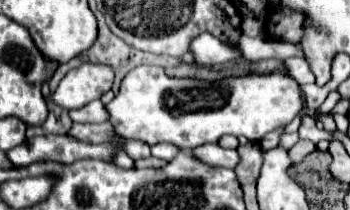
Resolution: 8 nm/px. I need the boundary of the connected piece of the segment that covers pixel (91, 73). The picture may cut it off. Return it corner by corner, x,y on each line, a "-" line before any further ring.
82,63
66,73
52,99
64,109
82,109
90,101
100,99
106,91
110,91
112,83
114,71
108,65

